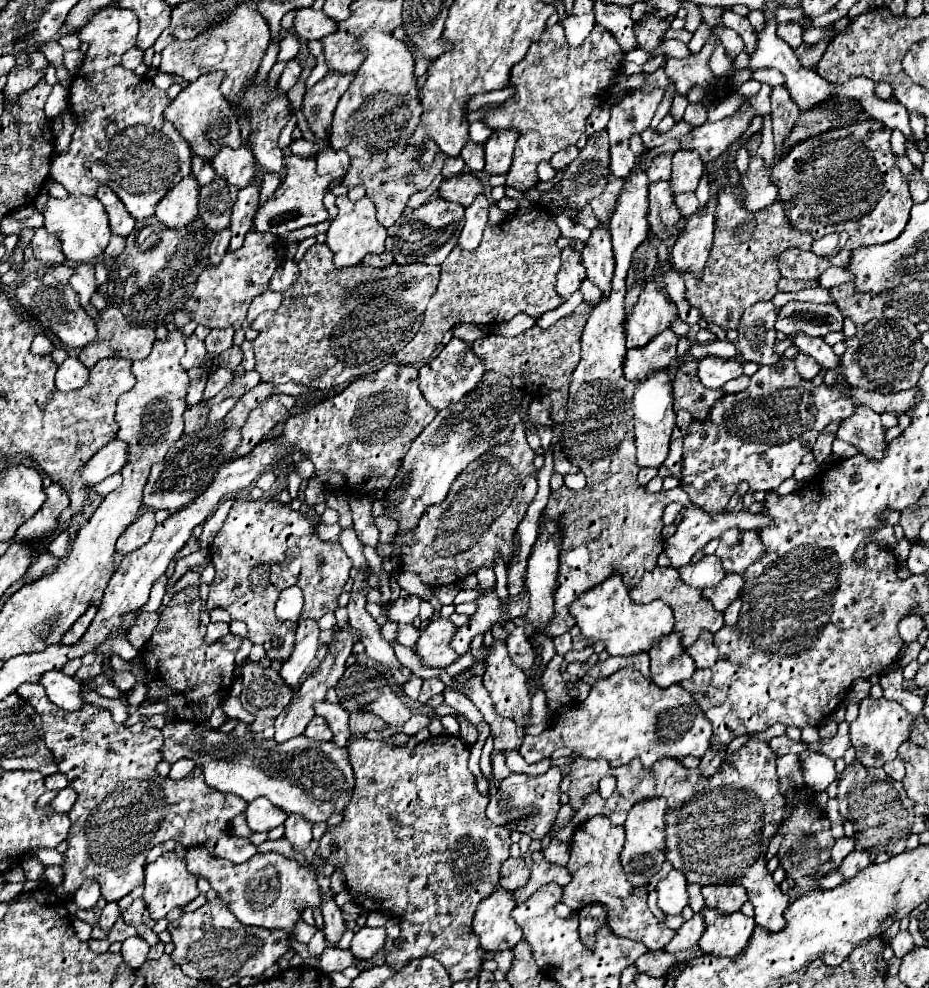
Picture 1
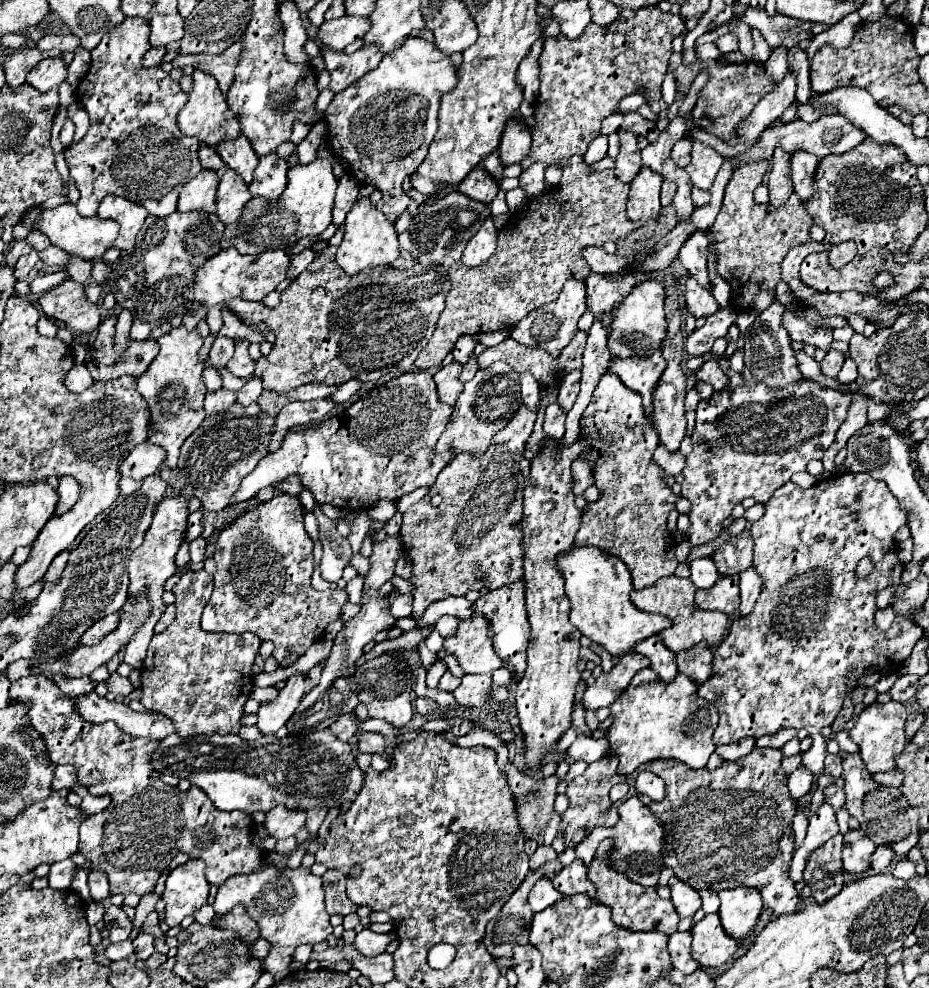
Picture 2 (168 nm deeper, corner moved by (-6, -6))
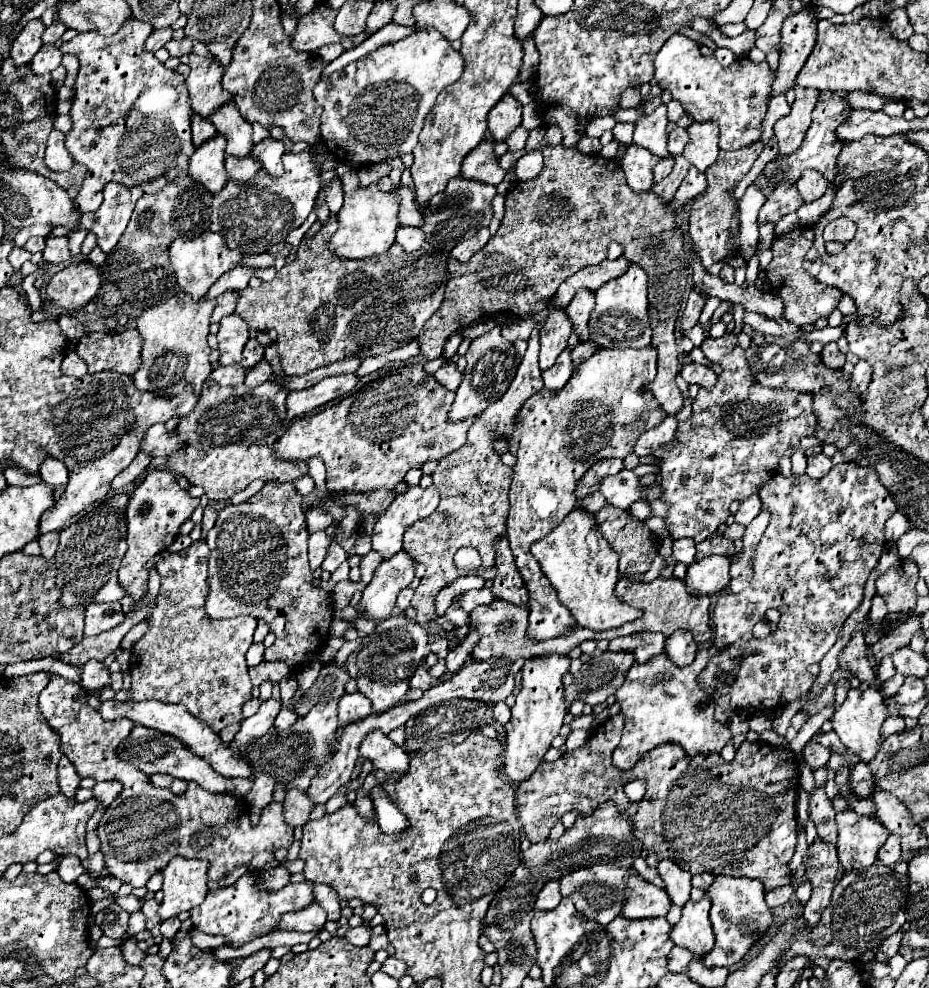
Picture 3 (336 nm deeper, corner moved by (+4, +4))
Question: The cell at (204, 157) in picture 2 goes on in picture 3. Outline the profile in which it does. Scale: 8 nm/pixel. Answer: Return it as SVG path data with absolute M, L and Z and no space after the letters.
M194 113L194 115L192 115L192 139L194 139L194 145L200 147L204 141L212 139L214 135L216 135L214 125L212 125L206 117Z

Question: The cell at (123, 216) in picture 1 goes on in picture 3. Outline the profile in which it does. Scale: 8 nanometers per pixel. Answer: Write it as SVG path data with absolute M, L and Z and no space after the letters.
M108 183L104 189L104 203L98 211L82 213L80 227L92 231L98 237L98 247L110 253L124 233L136 201L144 195L140 187L126 187L120 183Z

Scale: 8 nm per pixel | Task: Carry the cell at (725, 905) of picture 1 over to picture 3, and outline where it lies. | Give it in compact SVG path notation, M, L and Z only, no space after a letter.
M730 875L714 877L714 883L708 889L708 897L712 901L710 923L714 929L714 949L708 951L702 961L706 967L730 967L744 959L750 947L768 931L774 923L774 913L764 901L764 887L758 881L736 879Z

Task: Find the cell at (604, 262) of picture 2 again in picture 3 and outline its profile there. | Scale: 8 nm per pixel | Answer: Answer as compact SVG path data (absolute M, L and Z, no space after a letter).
M690 167L690 171L688 171L688 175L684 177L684 181L682 181L680 189L676 191L674 199L669 202L668 211L675 212L677 208L679 208L680 205L684 205L688 199L696 197L696 195L702 191L704 183L706 183L706 177L704 177L704 173L700 173L698 169Z

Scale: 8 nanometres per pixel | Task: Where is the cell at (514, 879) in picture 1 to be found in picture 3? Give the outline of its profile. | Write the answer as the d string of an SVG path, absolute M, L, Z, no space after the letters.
M550 881L540 893L538 893L538 901L536 901L536 909L540 911L550 911L556 909L560 903L562 895L560 895L560 883L558 881Z

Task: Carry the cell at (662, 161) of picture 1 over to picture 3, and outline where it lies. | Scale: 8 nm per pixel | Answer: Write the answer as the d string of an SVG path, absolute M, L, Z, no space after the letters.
M676 127L674 131L670 131L668 135L668 151L676 157L676 155L682 155L682 149L686 147L688 143L688 131L682 129L682 127Z

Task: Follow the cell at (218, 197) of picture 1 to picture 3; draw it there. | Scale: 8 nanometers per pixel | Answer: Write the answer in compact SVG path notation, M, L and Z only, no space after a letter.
M226 157L226 171L230 175L230 179L234 181L248 181L252 179L260 169L260 161L256 157Z

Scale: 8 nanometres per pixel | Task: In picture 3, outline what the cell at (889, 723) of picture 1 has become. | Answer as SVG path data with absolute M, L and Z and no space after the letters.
M870 685L866 691L850 689L846 701L832 715L832 729L840 735L842 743L850 753L862 757L862 761L868 763L880 749L880 727L886 721L886 717L888 717L888 705L886 701L882 701L882 695L874 685Z

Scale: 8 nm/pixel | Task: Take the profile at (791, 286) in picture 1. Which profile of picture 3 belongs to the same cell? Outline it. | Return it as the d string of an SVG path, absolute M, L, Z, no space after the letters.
M796 227L790 233L784 233L774 239L774 259L766 267L766 277L770 281L770 291L782 299L784 303L784 319L794 323L796 327L804 327L808 323L814 323L820 317L828 317L842 297L842 293L834 287L818 283L814 277L810 277L803 267L806 253L814 243L814 231L812 227Z

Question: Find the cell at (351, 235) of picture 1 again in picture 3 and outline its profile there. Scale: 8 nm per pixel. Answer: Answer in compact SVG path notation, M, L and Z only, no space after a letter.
M338 163L338 177L344 185L344 205L338 213L338 231L330 239L330 251L344 259L364 259L382 255L390 249L396 239L398 225L398 199L394 191L380 191L376 183L360 187L358 169L350 163Z

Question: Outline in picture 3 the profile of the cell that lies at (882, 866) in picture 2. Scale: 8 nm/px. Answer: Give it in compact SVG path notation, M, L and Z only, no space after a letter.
M890 835L886 845L880 849L878 853L878 861L884 865L894 865L902 859L902 847L900 847L900 837L898 835Z

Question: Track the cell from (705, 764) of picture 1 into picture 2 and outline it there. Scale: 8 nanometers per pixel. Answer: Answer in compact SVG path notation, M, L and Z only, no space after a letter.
M740 739L738 743L718 745L718 747L716 747L716 753L718 753L724 761L736 761L736 759L744 757L752 747L754 747L754 739Z

